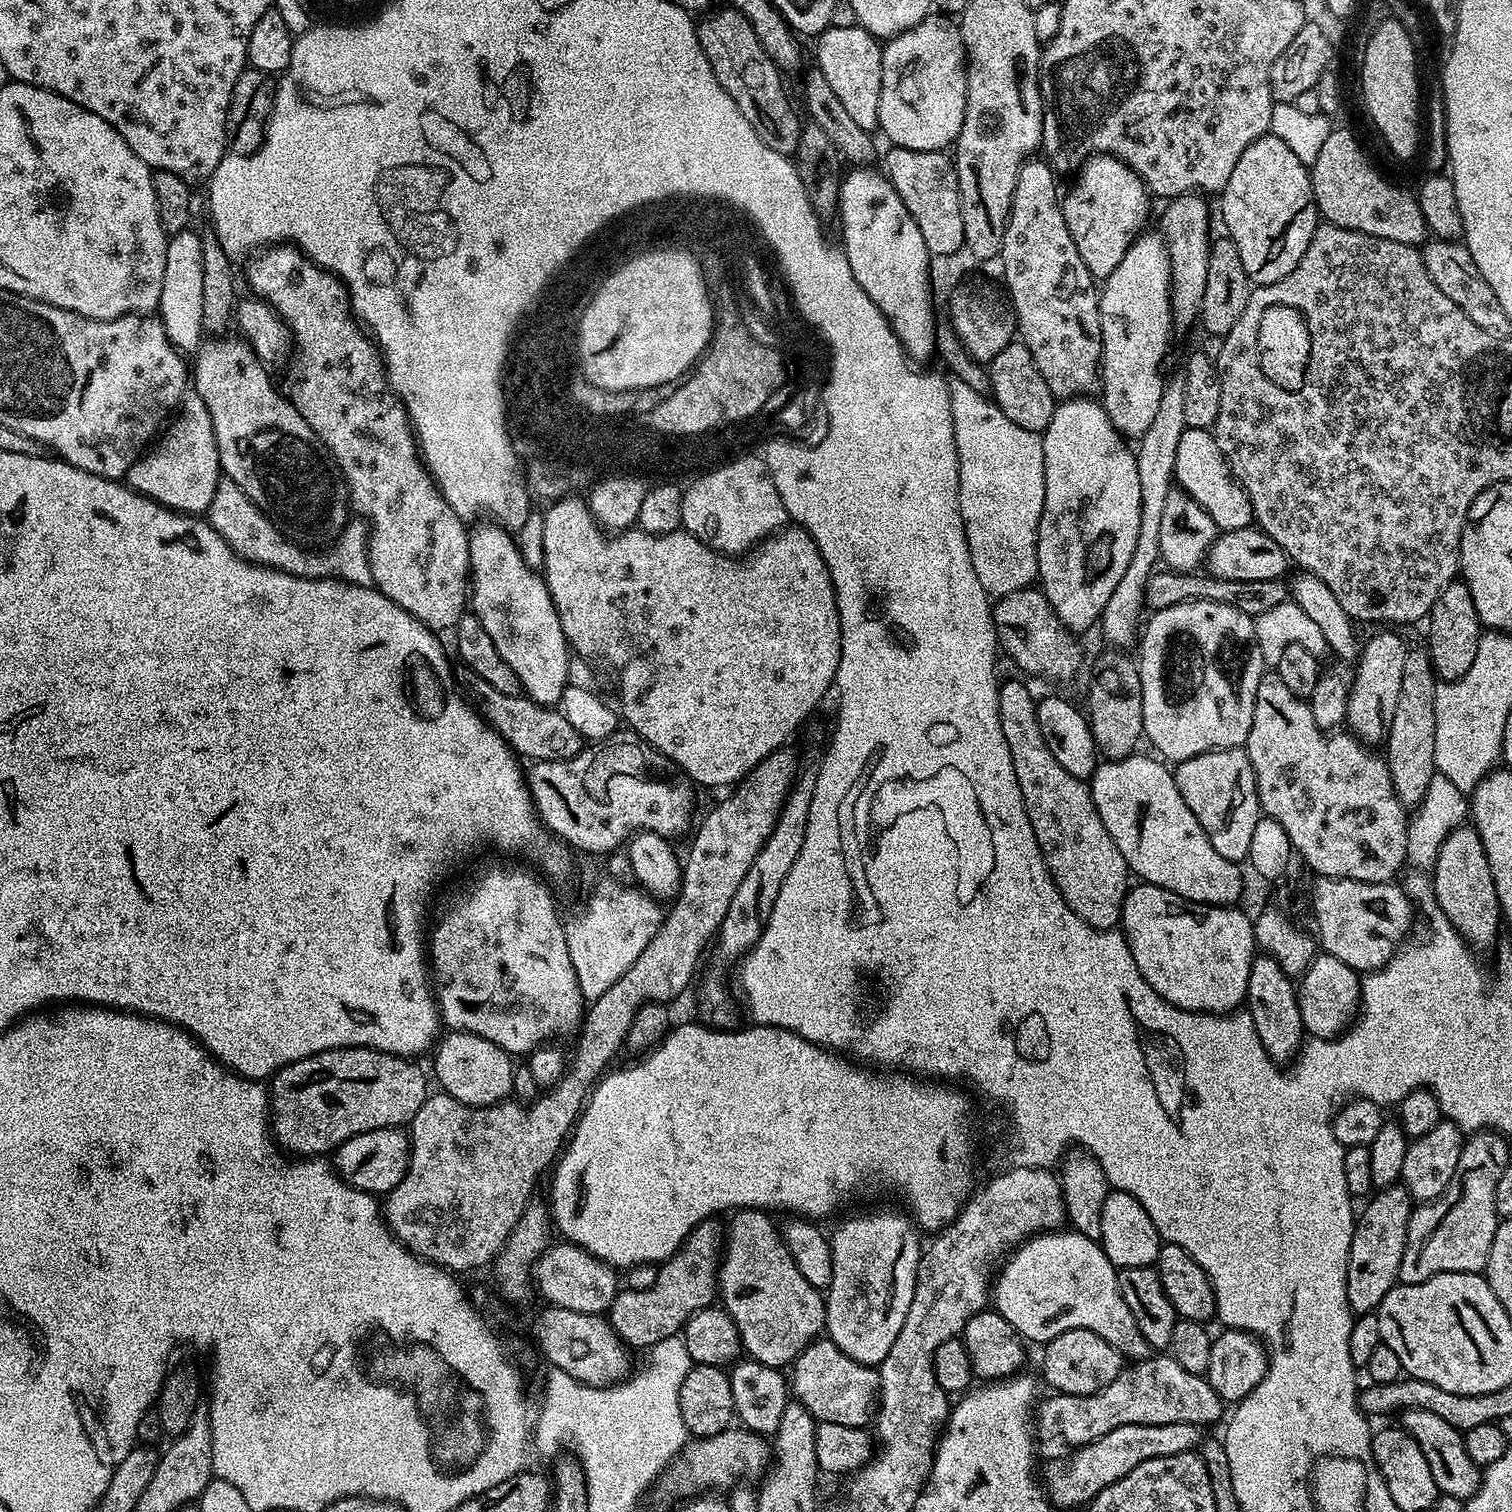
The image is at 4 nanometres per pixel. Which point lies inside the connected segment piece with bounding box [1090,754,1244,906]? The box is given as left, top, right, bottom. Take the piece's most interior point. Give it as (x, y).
(1137, 798)

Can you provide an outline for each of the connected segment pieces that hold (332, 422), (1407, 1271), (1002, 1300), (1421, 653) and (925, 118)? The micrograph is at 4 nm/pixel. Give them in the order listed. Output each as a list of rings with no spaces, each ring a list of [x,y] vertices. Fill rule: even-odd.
[[[287,243],[265,247],[263,250],[257,251],[248,262],[249,286],[256,291],[253,293],[259,299],[266,301],[284,319],[285,324],[288,325],[291,343],[294,345],[294,351],[290,356],[292,369],[288,372],[286,395],[298,410],[298,414],[302,414],[302,418],[306,418],[312,432],[318,434],[320,441],[332,453],[332,459],[335,460],[337,468],[344,475],[344,481],[348,484],[351,511],[355,515],[357,512],[360,515],[357,517],[363,518],[370,525],[368,561],[370,562],[370,572],[375,587],[379,588],[382,594],[386,594],[386,598],[390,598],[390,602],[402,606],[402,610],[406,610],[414,618],[418,618],[418,622],[422,622],[428,628],[433,630],[441,630],[440,628],[455,629],[456,623],[466,615],[466,609],[470,604],[470,569],[468,567],[468,537],[470,532],[465,521],[461,520],[459,514],[446,502],[446,498],[436,487],[436,481],[432,479],[432,475],[430,475],[423,462],[416,443],[416,434],[412,431],[412,420],[408,416],[407,410],[404,409],[404,403],[392,391],[392,385],[388,382],[388,374],[384,366],[384,358],[376,341],[365,331],[361,321],[356,319],[352,311],[352,301],[348,299],[348,287],[345,286],[339,276],[334,275],[333,272],[327,272],[325,268],[318,267],[299,248],[289,246]]]
[[[1491,1130],[1471,1133],[1465,1139],[1464,1149],[1458,1159],[1457,1169],[1454,1170],[1454,1176],[1449,1185],[1446,1186],[1439,1199],[1419,1205],[1422,1210],[1422,1218],[1424,1218],[1422,1222],[1426,1222],[1426,1226],[1422,1226],[1420,1230],[1414,1230],[1414,1242],[1412,1242],[1411,1234],[1406,1234],[1405,1253],[1402,1254],[1399,1283],[1417,1284],[1418,1282],[1426,1282],[1430,1277],[1443,1272],[1474,1272],[1480,1274],[1487,1269],[1490,1246],[1494,1242],[1498,1223],[1496,1207],[1494,1206],[1494,1190],[1498,1190],[1498,1178],[1502,1178],[1502,1170],[1506,1170],[1506,1166],[1510,1163],[1508,1144],[1509,1141],[1499,1132]],[[1430,1206],[1434,1206],[1432,1212],[1428,1212]],[[1438,1212],[1464,1212],[1464,1218],[1468,1218],[1468,1222],[1474,1224],[1472,1226],[1474,1232],[1468,1232],[1470,1238],[1462,1238],[1458,1242],[1458,1252],[1454,1256],[1448,1256],[1444,1260],[1420,1258],[1420,1256],[1416,1256],[1418,1246],[1422,1244],[1424,1236],[1434,1228],[1434,1218],[1438,1216]]]
[[[1053,1230],[1051,1232],[1042,1232],[1039,1236],[1030,1236],[1003,1261],[1003,1264],[1005,1263],[1004,1269],[1001,1270],[1000,1277],[998,1277],[998,1272],[990,1288],[990,1300],[994,1305],[995,1311],[1000,1312],[1002,1318],[1006,1318],[1006,1322],[1010,1322],[1010,1326],[1014,1326],[1014,1330],[1020,1333],[1025,1341],[1032,1342],[1032,1340],[1037,1340],[1040,1346],[1047,1345],[1048,1341],[1058,1338],[1058,1334],[1062,1334],[1066,1330],[1090,1330],[1094,1334],[1098,1334],[1098,1338],[1106,1338],[1106,1342],[1110,1342],[1110,1346],[1114,1346],[1114,1350],[1118,1350],[1121,1357],[1127,1358],[1132,1362],[1148,1359],[1150,1349],[1146,1338],[1142,1338],[1142,1330],[1138,1330],[1138,1322],[1134,1322],[1134,1314],[1130,1314],[1130,1306],[1126,1306],[1126,1302],[1120,1293],[1118,1278],[1116,1277],[1118,1269],[1110,1262],[1110,1258],[1106,1258],[1103,1248],[1100,1247],[1097,1241],[1090,1239],[1090,1237],[1084,1237],[1075,1230],[1064,1231]]]
[[[1413,647],[1406,654],[1406,662],[1402,666],[1402,690],[1398,690],[1398,706],[1394,706],[1386,737],[1390,782],[1394,786],[1394,794],[1398,794],[1398,798],[1408,810],[1415,809],[1423,802],[1428,787],[1437,776],[1434,762],[1434,698],[1438,677],[1429,653],[1423,647],[1420,648]]]
[[[929,14],[918,26],[891,37],[883,45],[879,131],[888,135],[889,145],[906,150],[938,152],[955,145],[966,114],[967,85],[959,23],[944,14]]]

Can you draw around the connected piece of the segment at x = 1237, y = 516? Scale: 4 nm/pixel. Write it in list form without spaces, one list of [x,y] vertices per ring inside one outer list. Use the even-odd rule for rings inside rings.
[[[1185,427],[1176,451],[1174,480],[1190,494],[1190,498],[1194,498],[1194,502],[1198,502],[1198,506],[1206,510],[1206,514],[1210,514],[1210,518],[1214,518],[1217,529],[1233,532],[1253,523],[1250,498],[1228,468],[1218,450],[1218,442],[1209,429]]]

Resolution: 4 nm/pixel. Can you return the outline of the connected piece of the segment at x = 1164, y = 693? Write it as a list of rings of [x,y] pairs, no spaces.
[[[1191,600],[1178,606],[1170,606],[1166,610],[1152,612],[1149,617],[1149,620],[1147,617],[1146,623],[1143,625],[1142,635],[1138,640],[1138,649],[1140,648],[1138,667],[1142,682],[1143,739],[1147,743],[1149,740],[1157,748],[1155,751],[1168,762],[1189,760],[1203,752],[1212,752],[1216,748],[1238,748],[1247,745],[1250,722],[1254,722],[1254,698],[1258,694],[1258,682],[1266,671],[1262,650],[1258,650],[1258,642],[1256,641],[1255,619],[1242,614],[1242,610],[1238,610],[1234,606],[1226,606],[1222,602],[1206,602],[1205,600]]]

